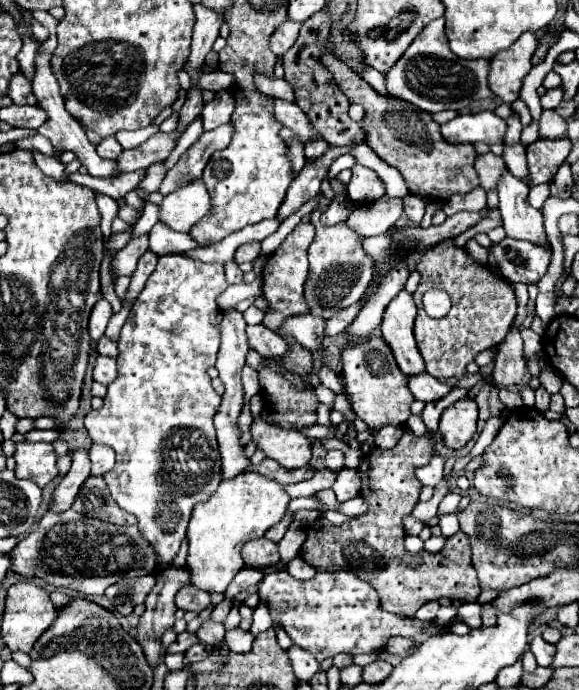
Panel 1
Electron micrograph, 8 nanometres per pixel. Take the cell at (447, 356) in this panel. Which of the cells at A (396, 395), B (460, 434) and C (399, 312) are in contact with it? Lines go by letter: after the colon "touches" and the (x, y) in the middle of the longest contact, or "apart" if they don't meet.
A: apart
B: apart
C: touches (413, 332)

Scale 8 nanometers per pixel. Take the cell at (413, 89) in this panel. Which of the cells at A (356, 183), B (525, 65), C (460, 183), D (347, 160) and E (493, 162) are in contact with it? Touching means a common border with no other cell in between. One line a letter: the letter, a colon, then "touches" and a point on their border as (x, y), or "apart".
A: apart
B: touches (487, 79)
C: touches (409, 102)
D: apart
E: apart

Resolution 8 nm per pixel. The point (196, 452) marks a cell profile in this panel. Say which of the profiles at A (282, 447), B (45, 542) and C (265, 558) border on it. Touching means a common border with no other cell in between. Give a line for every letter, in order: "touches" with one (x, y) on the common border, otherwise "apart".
A: apart
B: touches (150, 545)
C: apart

